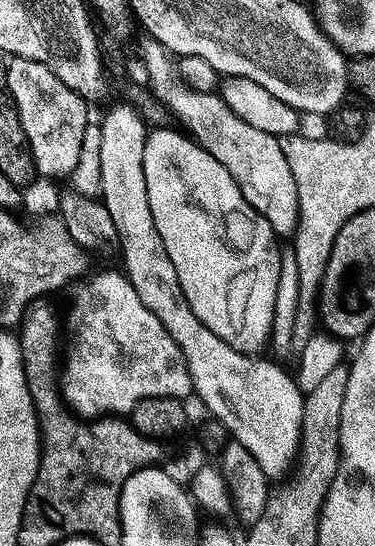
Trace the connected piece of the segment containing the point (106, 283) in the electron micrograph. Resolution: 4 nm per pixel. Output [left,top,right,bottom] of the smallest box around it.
[59,270,193,419]

